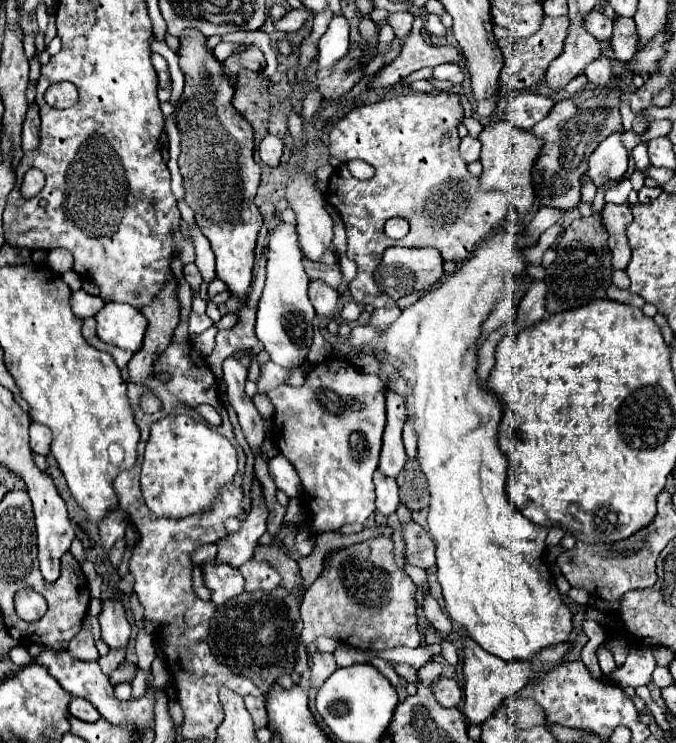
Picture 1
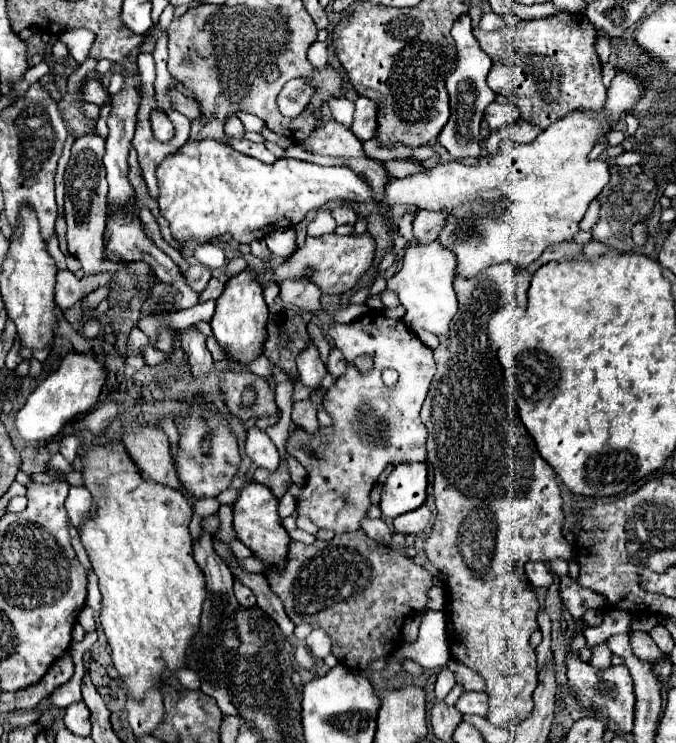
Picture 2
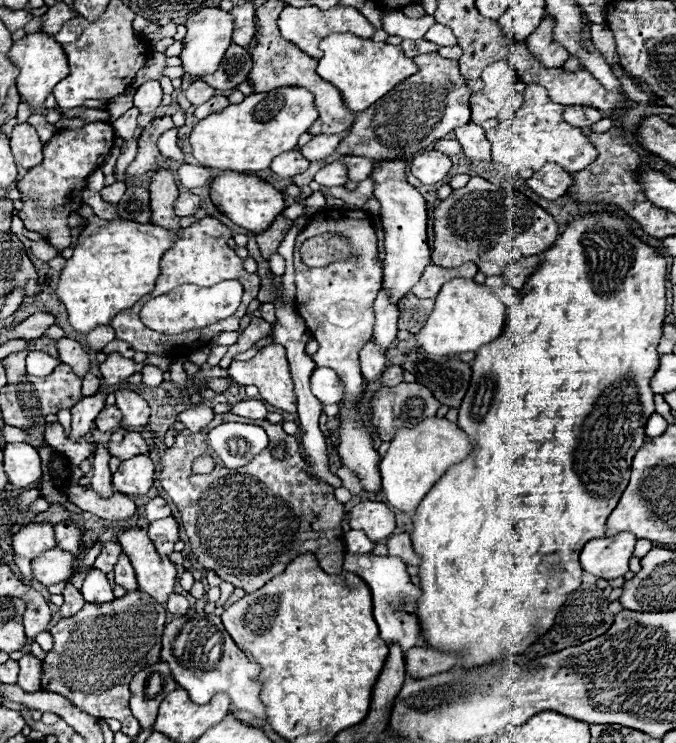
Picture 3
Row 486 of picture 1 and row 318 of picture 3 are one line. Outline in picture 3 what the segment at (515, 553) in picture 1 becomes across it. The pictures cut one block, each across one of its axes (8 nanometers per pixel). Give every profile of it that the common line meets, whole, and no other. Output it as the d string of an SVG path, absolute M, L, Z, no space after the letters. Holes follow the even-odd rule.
M456 278L456 280L448 280L442 286L442 290L436 296L434 310L428 316L424 328L416 334L416 338L418 338L418 348L422 348L428 354L434 354L434 356L454 356L454 354L462 354L462 352L478 352L482 344L488 344L488 342L496 340L498 336L502 336L504 326L506 326L506 306L498 298L498 294L492 292L484 284L476 284L474 280L460 280L460 278Z

